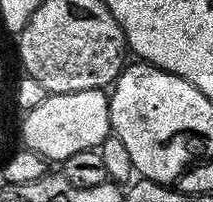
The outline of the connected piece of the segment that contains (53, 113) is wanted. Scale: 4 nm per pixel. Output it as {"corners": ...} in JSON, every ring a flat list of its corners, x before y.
{"corners":[[105,90,67,92,45,97,39,108,24,111,21,138,24,149,39,152,50,163,60,164,75,152,96,150,111,132,109,125,109,94]]}

